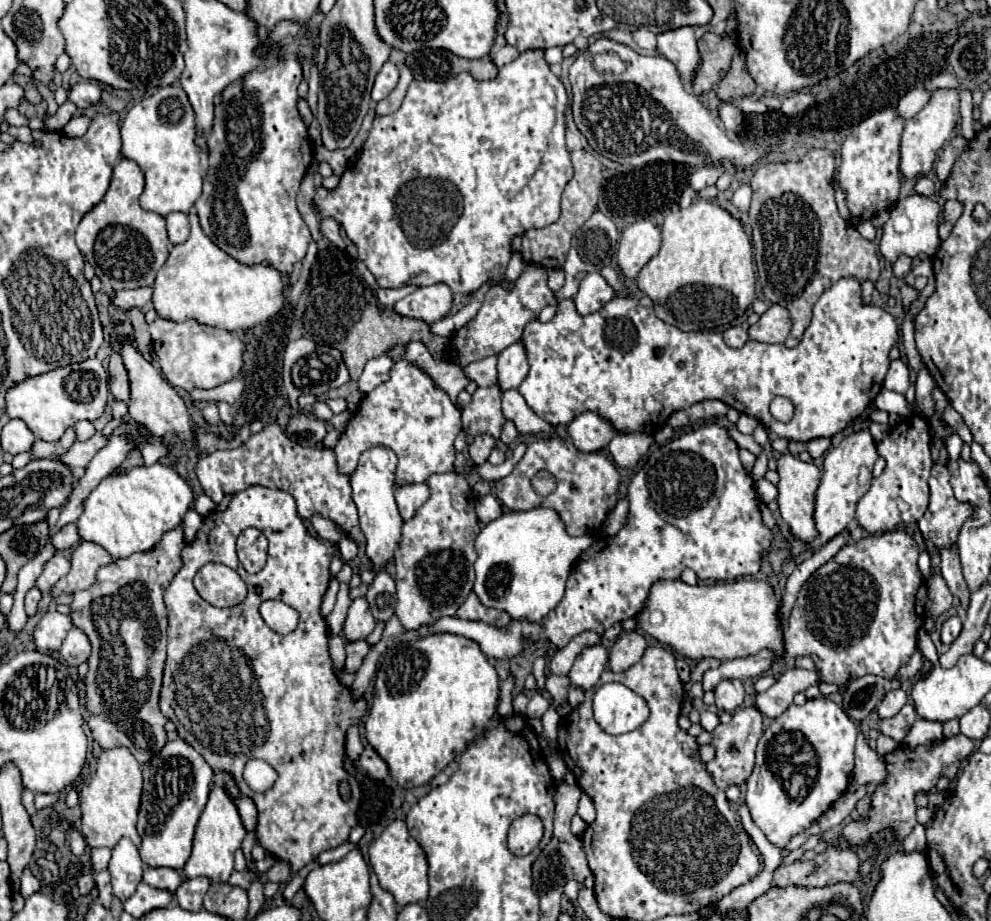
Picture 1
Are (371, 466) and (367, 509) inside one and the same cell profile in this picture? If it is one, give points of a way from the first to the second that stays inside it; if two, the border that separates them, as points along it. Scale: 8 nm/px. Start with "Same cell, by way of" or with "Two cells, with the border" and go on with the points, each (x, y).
Same cell, by way of (372, 488)

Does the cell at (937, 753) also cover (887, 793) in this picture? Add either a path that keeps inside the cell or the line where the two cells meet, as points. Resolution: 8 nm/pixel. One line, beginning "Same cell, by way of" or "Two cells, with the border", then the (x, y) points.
Same cell, by way of (924, 780)

